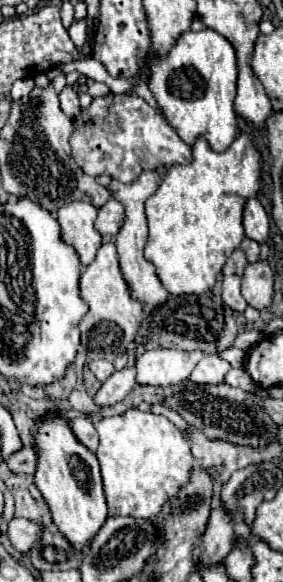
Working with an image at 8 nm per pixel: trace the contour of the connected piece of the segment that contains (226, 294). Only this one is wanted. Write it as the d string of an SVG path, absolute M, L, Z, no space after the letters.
M228 275L228 277L224 277L222 299L224 299L224 303L226 303L232 311L244 313L244 309L246 309L248 303L244 301L244 297L242 297L242 293L240 293L240 277L238 277L238 275Z

